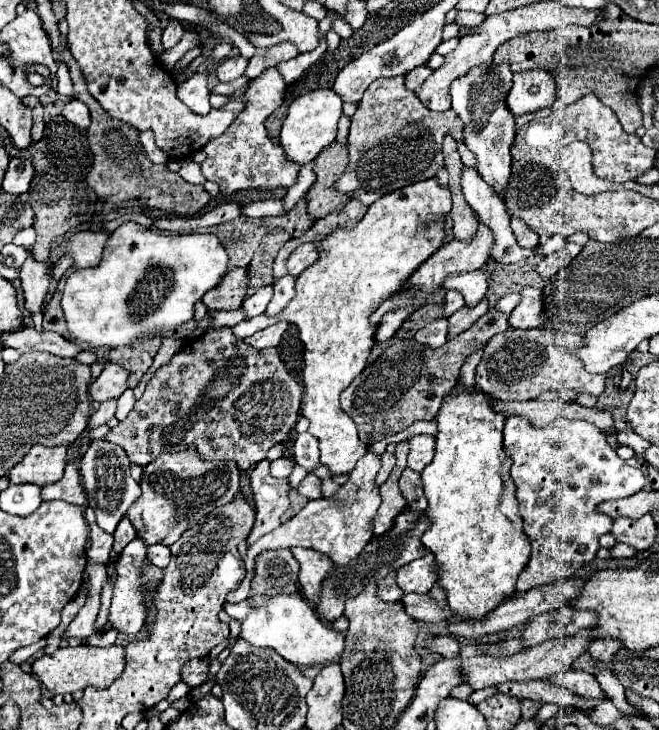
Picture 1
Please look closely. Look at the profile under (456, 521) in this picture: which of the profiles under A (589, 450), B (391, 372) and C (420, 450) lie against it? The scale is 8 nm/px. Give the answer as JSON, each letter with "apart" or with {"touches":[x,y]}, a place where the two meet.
{"A":{"touches":[517,505]},"B":{"touches":[440,403]},"C":{"touches":[433,456]}}

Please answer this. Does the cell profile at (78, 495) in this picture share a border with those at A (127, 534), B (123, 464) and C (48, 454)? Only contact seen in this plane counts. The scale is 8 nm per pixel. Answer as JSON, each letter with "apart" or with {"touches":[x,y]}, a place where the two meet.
{"A":"apart","B":{"touches":[82,484]},"C":{"touches":[60,479]}}

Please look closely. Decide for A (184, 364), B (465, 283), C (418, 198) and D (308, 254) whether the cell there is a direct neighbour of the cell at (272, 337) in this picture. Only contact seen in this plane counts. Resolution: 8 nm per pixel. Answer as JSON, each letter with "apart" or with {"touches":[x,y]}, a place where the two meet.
{"A":{"touches":[256,349]},"B":"apart","C":{"touches":[281,320]},"D":"apart"}

